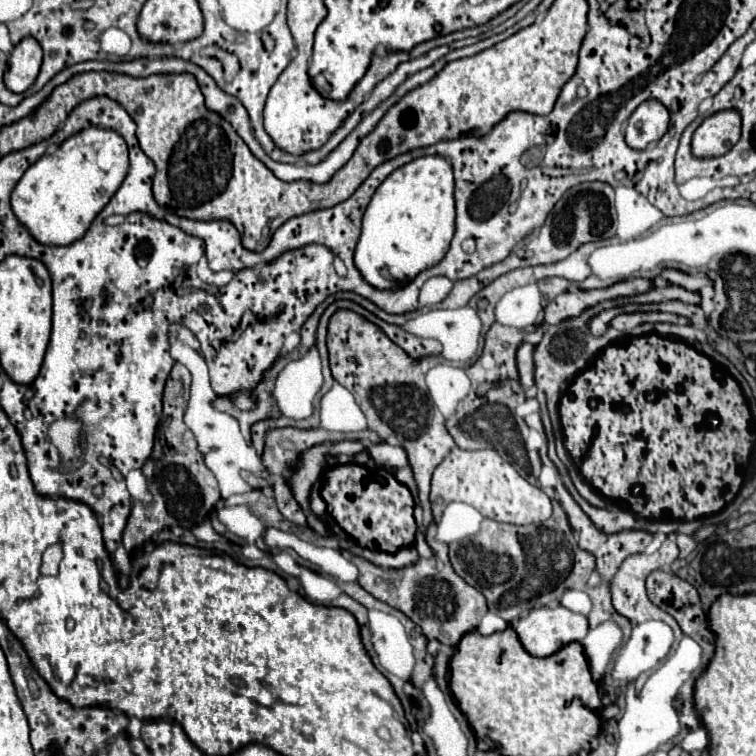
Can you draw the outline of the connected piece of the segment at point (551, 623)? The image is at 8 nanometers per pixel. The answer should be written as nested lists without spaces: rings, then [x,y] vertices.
[[[563,605],[533,609],[515,627],[523,647],[535,657],[549,657],[571,641],[583,641],[587,629],[587,617]]]

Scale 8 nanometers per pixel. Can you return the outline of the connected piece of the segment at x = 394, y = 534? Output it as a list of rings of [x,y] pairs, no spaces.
[[[341,465],[329,469],[325,473],[321,497],[327,503],[327,513],[361,547],[381,553],[397,553],[415,541],[417,523],[413,519],[413,495],[387,469],[367,471],[361,465]]]

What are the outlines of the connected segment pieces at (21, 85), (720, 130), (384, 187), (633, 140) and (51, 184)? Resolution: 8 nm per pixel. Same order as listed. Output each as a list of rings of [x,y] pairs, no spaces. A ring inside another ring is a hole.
[[[27,37],[9,55],[9,67],[5,69],[5,85],[13,93],[27,91],[41,69],[41,45]]]
[[[719,111],[707,117],[691,139],[691,153],[695,157],[725,155],[741,137],[741,117],[737,111]]]
[[[439,155],[415,159],[393,171],[375,191],[365,215],[355,267],[375,289],[399,289],[411,283],[421,271],[437,265],[455,231],[453,167]]]
[[[657,101],[641,103],[627,121],[625,143],[631,149],[645,149],[647,145],[659,141],[669,129],[669,111]]]
[[[87,127],[85,131],[65,139],[65,143],[61,143],[61,147],[57,147],[53,155],[43,155],[37,163],[33,163],[25,171],[25,175],[19,179],[11,195],[13,213],[35,241],[43,245],[71,245],[73,241],[81,239],[87,233],[93,219],[121,187],[127,169],[129,169],[129,157],[125,139],[111,129]]]

